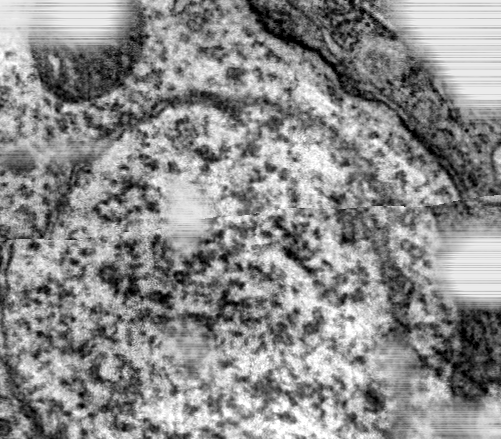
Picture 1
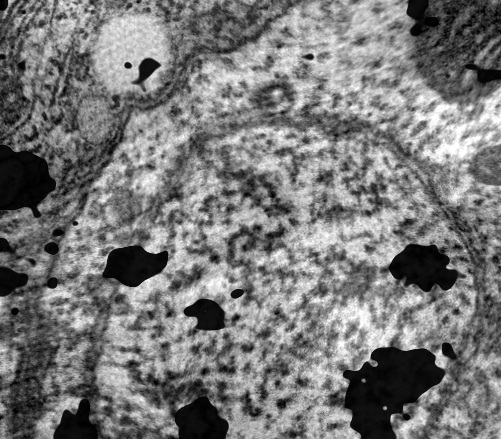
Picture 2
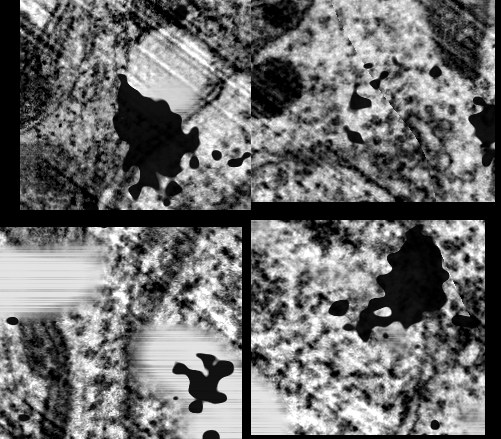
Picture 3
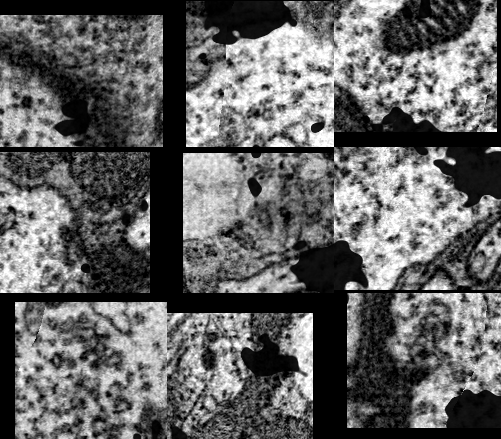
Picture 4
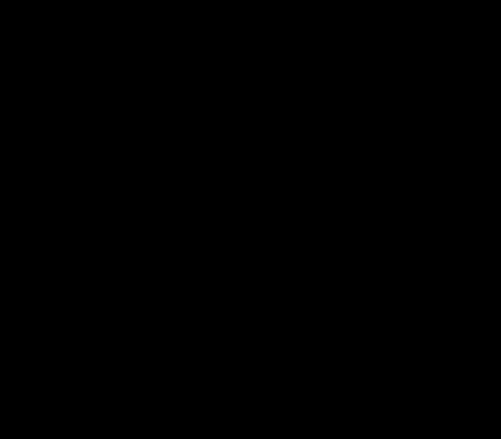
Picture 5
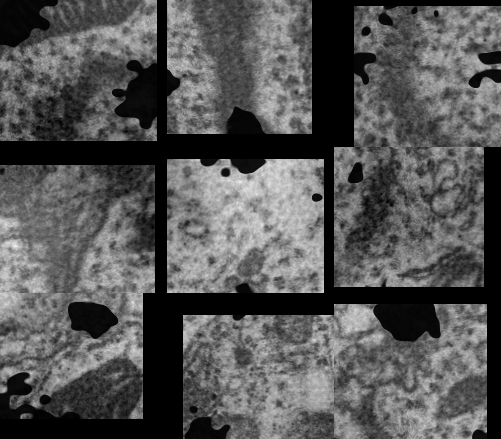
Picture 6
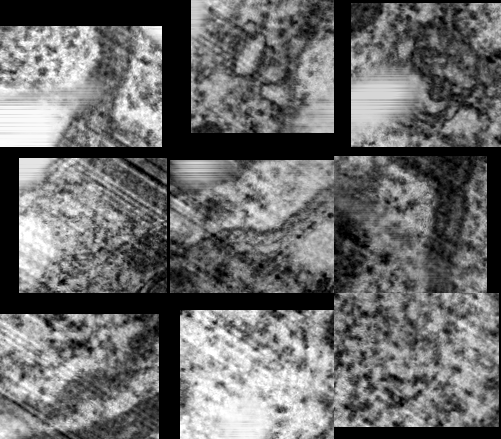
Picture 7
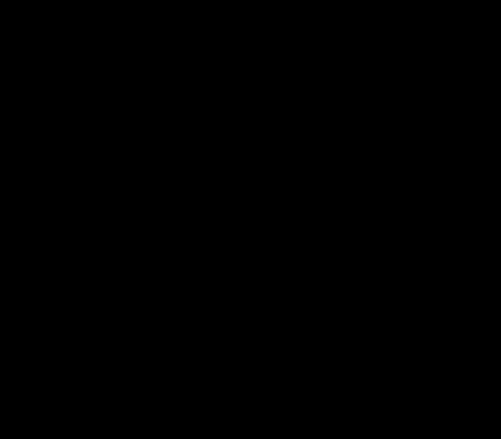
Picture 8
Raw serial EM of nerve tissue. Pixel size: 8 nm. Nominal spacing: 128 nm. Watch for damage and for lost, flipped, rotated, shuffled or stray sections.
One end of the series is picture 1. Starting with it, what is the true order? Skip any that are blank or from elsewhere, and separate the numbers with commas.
1, 2, 3, 7, 6, 4

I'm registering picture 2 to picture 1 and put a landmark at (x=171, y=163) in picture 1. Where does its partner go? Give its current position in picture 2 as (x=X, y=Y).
(x=347, y=159)

